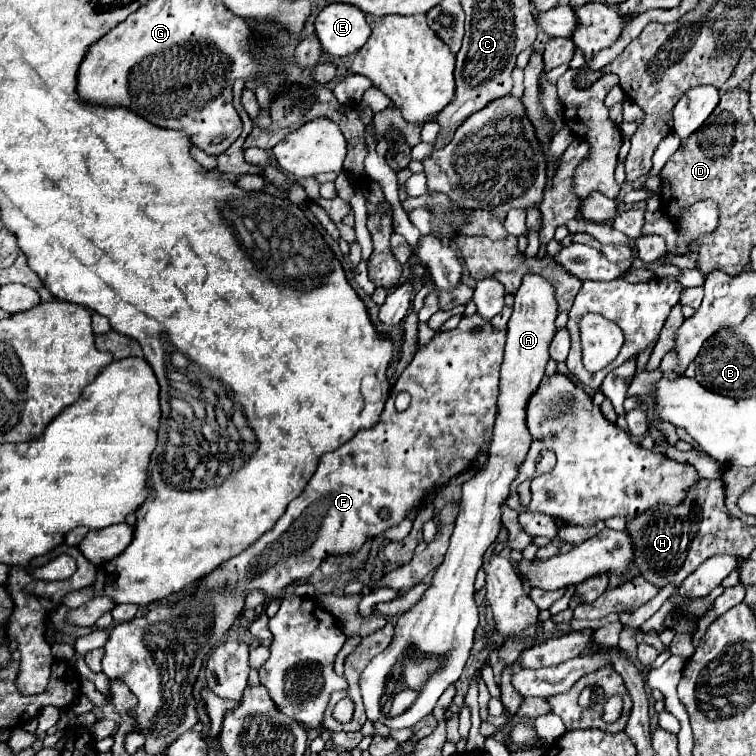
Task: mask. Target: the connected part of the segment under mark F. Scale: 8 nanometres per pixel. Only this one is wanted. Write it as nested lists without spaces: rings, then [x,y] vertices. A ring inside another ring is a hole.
[[[473,314],[463,318],[451,332],[437,334],[427,346],[419,346],[413,362],[405,368],[397,384],[391,388],[389,400],[375,426],[361,430],[353,440],[341,448],[327,452],[317,466],[317,472],[289,506],[277,524],[253,542],[245,552],[221,564],[205,576],[205,586],[237,586],[245,594],[263,590],[267,596],[279,596],[285,586],[295,580],[309,578],[329,554],[353,554],[365,544],[365,538],[383,534],[385,528],[401,522],[413,506],[421,506],[425,496],[439,490],[451,478],[467,470],[479,456],[483,440],[491,436],[493,418],[497,416],[497,386],[499,366],[503,360],[505,332],[491,328],[489,320]],[[481,328],[481,334],[473,336],[471,330]],[[399,392],[411,394],[411,404],[405,412],[397,412],[393,402]],[[387,508],[389,516],[381,518],[381,510]]]

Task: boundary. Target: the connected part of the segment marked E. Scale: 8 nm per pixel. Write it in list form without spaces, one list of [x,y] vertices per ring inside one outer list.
[[[329,4],[315,18],[315,32],[329,56],[355,54],[371,36],[365,14],[349,4]]]

